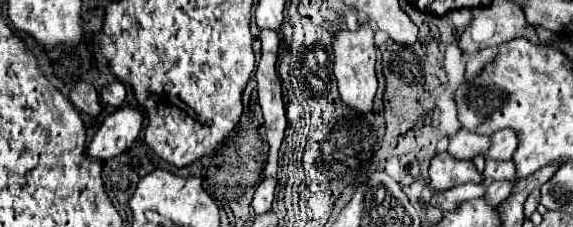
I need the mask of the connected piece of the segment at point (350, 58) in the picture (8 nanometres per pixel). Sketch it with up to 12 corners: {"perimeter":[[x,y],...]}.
{"perimeter":[[373,28],[333,38],[341,100],[363,114],[377,92]]}

